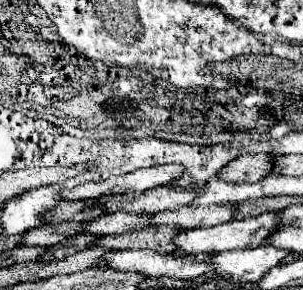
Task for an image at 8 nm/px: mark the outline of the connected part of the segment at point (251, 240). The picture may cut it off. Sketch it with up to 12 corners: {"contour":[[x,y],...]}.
{"contour":[[276,214],[194,228],[172,256],[258,248],[278,230]]}

